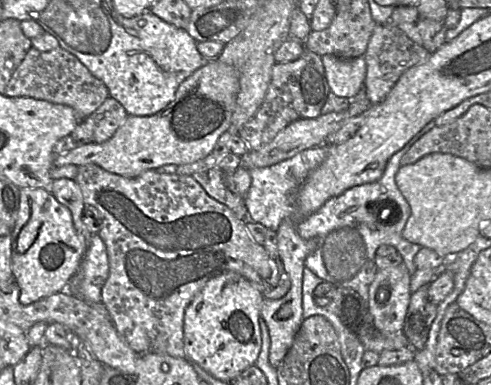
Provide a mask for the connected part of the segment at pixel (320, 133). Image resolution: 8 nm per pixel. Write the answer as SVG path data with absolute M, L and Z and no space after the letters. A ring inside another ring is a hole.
M364 83L363 89L355 97L350 99L349 106L346 110L321 114L312 119L299 119L290 123L261 149L249 151L241 156L240 166L247 170L272 166L293 157L303 150L325 144L326 139L330 134L336 132L348 119L364 113L370 106L371 102L365 93Z

